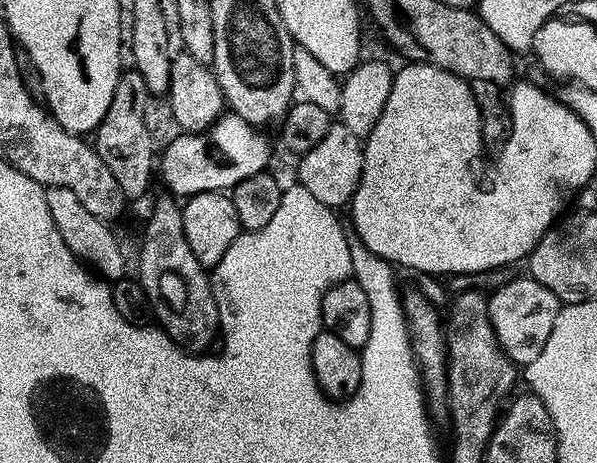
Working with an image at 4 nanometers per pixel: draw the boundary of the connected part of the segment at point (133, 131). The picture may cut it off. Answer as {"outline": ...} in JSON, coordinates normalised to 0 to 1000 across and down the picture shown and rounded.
{"outline":[[[226,153],[204,156],[199,179],[193,179],[193,205],[186,205],[186,231],[179,231],[179,248],[173,248],[159,283],[159,320],[166,343],[179,352],[186,378],[193,378],[193,395],[206,404],[211,430],[240,423],[256,382],[260,391],[256,287],[250,281],[248,257],[243,255],[250,244],[250,216],[253,203],[246,179],[240,179],[240,162]]]}

